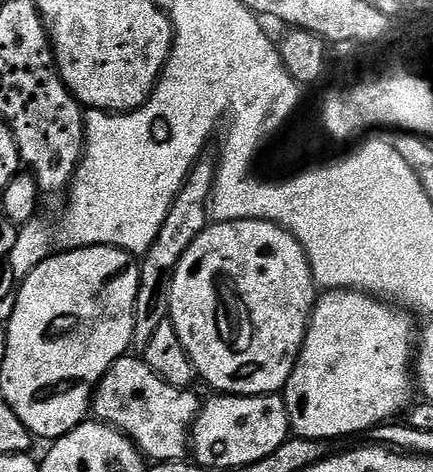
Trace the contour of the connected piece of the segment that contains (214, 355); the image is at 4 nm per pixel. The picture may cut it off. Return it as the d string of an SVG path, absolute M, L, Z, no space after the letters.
M236 219L230 223L214 222L206 227L203 233L199 233L191 249L183 253L179 269L175 269L175 281L171 285L169 318L175 325L175 333L179 333L179 341L183 341L183 349L187 349L191 357L194 372L199 376L200 382L202 379L214 387L212 389L214 392L227 395L276 395L284 392L285 382L291 377L309 328L309 318L313 316L313 307L317 304L318 298L319 288L317 282L313 280L309 259L290 231L284 231L283 228L262 219Z

